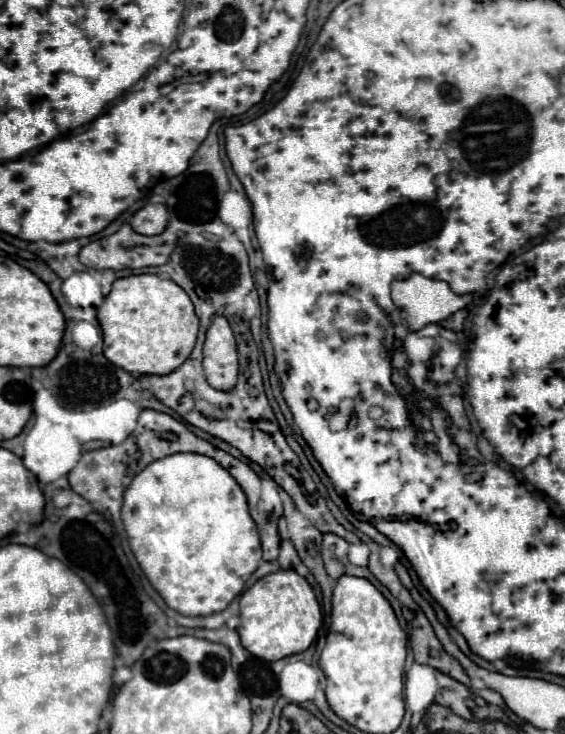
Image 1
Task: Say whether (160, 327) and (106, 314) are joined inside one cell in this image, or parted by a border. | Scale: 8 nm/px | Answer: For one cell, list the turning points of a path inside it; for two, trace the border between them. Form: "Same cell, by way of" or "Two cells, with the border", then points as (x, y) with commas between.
Same cell, by way of (133, 323)

